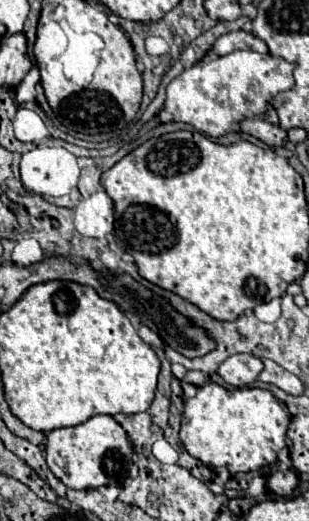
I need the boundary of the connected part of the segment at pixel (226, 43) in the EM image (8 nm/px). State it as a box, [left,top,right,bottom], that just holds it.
[213,31,267,55]

